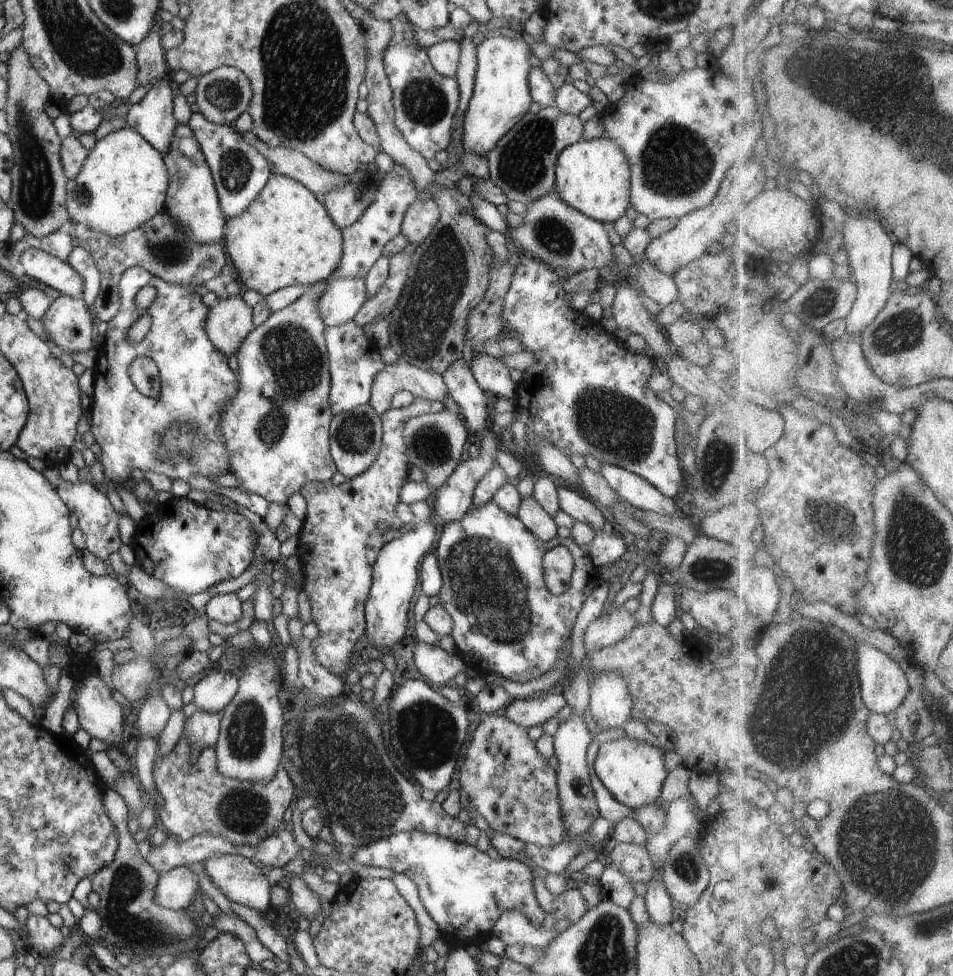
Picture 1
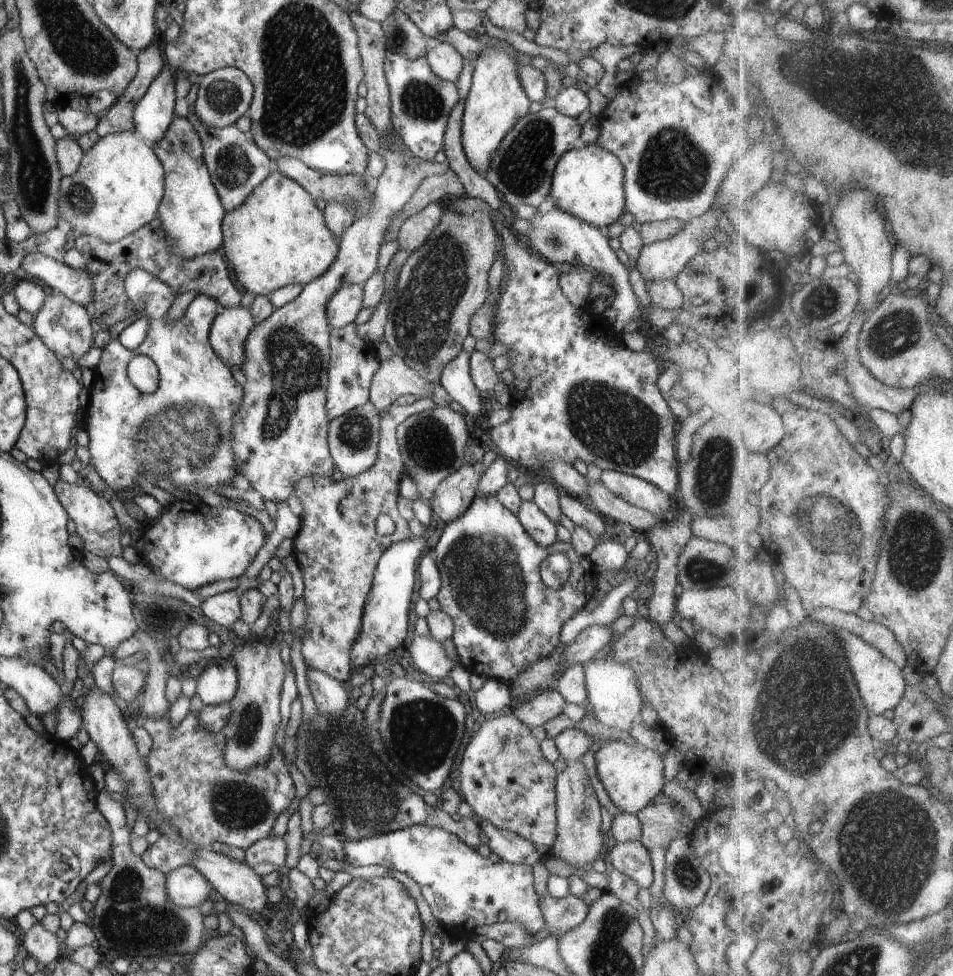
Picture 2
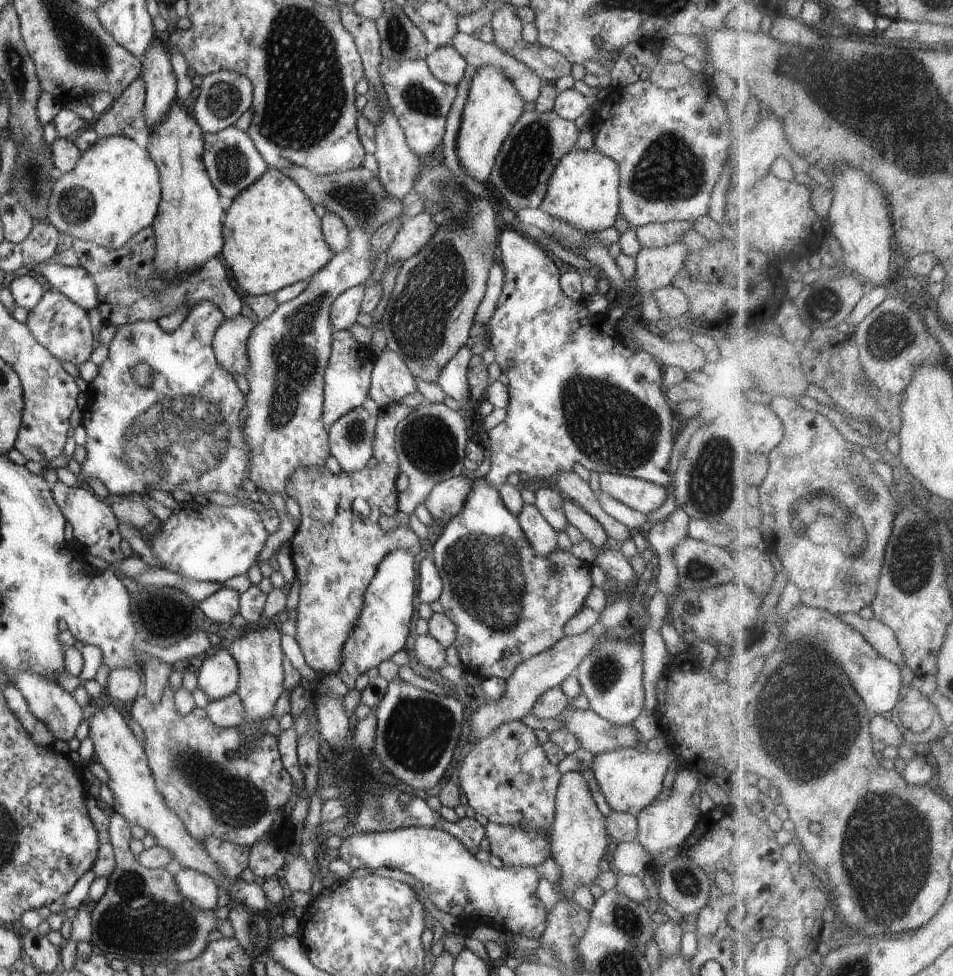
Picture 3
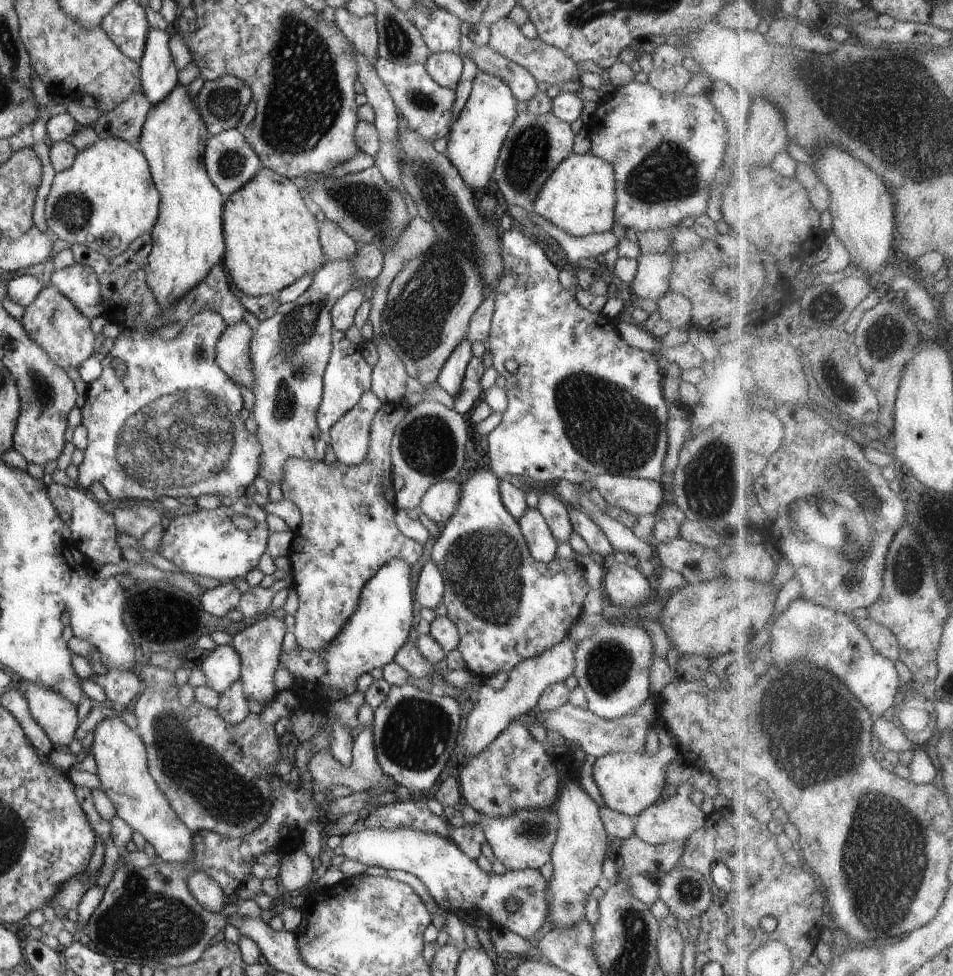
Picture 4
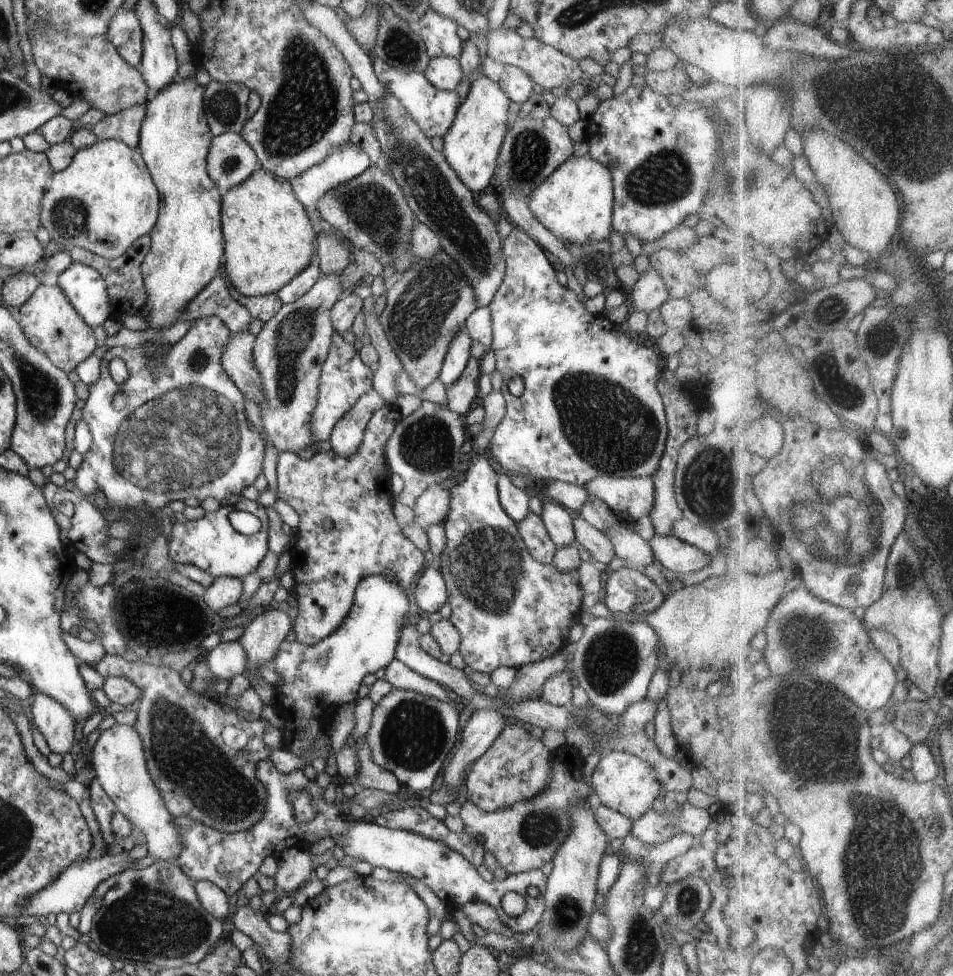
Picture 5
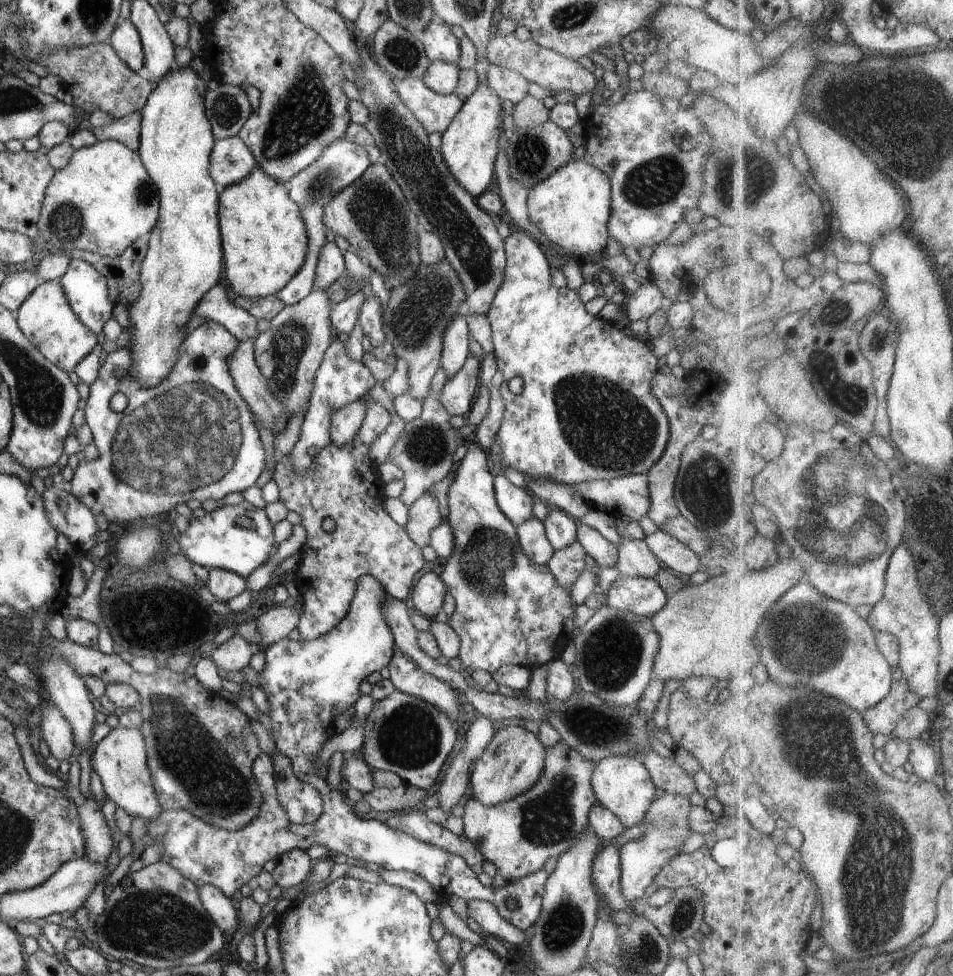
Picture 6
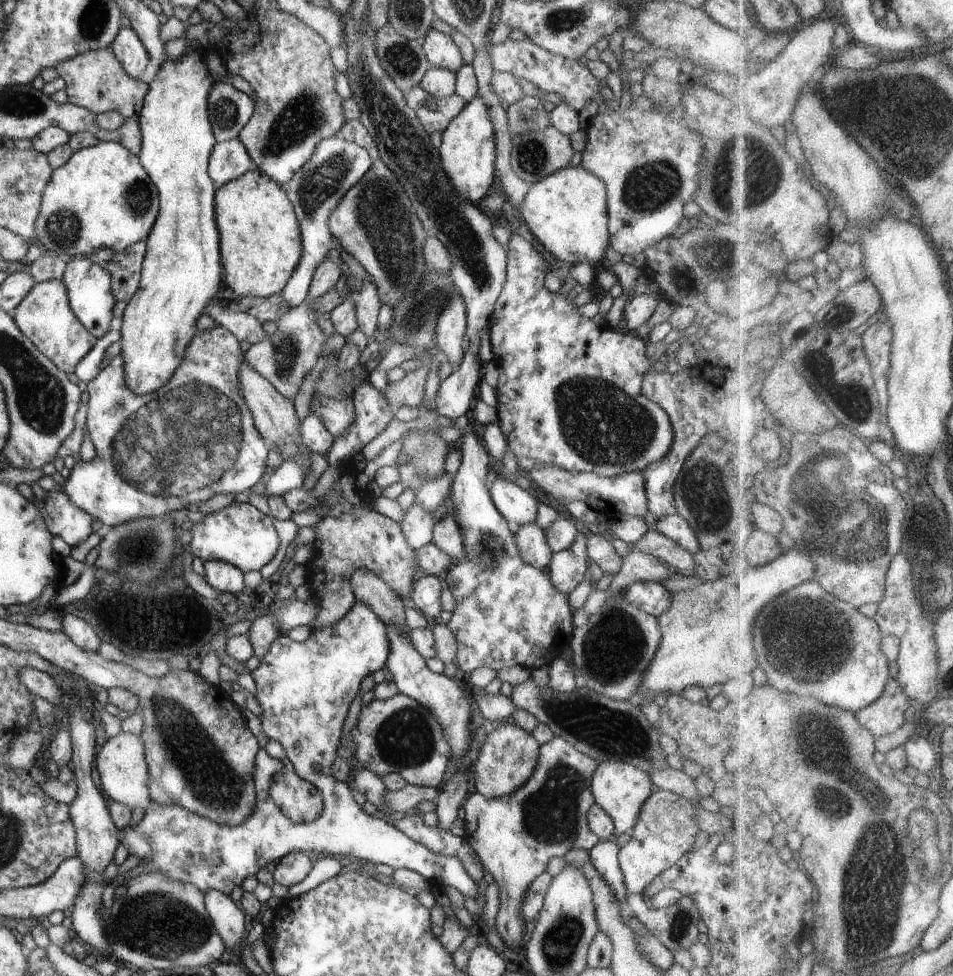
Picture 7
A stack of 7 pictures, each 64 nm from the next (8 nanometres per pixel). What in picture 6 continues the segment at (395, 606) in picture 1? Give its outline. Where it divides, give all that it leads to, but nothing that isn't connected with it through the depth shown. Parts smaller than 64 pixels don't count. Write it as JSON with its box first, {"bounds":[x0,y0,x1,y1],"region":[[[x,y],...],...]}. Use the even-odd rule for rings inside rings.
{"bounds":[143,576,549,931],"region":[[[360,576],[348,614],[330,632],[314,640],[293,641],[289,637],[278,640],[277,644],[264,652],[266,668],[262,672],[255,672],[270,708],[268,717],[274,747],[291,760],[292,770],[300,782],[306,782],[320,792],[323,800],[322,816],[306,825],[288,820],[276,794],[274,772],[277,763],[262,752],[252,765],[254,780],[262,796],[260,812],[252,822],[240,830],[226,830],[196,818],[188,810],[162,810],[154,822],[146,822],[146,837],[143,839],[145,848],[152,846],[156,840],[162,840],[164,856],[160,862],[170,864],[196,886],[211,884],[231,899],[244,883],[254,882],[255,876],[263,871],[266,861],[276,862],[279,856],[290,850],[307,852],[314,845],[322,845],[333,857],[344,854],[362,862],[374,862],[388,870],[414,872],[430,884],[443,902],[447,902],[449,896],[460,896],[466,901],[491,902],[510,925],[520,931],[529,930],[542,915],[545,883],[549,878],[545,871],[532,872],[502,888],[484,886],[461,856],[420,842],[405,832],[390,828],[385,822],[366,820],[357,815],[354,805],[347,799],[344,783],[331,789],[328,778],[318,774],[321,764],[317,756],[326,742],[336,734],[337,716],[360,698],[360,682],[372,672],[387,666],[394,654],[395,636],[382,614],[388,594],[387,588],[376,578]],[[510,896],[520,904],[515,912],[510,911],[506,904]]]}

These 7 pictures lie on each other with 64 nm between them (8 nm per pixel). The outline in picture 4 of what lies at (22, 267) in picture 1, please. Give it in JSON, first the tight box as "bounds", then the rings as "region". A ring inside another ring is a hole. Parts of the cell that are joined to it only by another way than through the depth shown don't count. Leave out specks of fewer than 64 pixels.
{"bounds":[52,263,105,321],"region":[[[75,263],[64,269],[52,270],[52,287],[65,295],[88,321],[103,316],[105,307],[101,298],[101,287],[94,272]]]}

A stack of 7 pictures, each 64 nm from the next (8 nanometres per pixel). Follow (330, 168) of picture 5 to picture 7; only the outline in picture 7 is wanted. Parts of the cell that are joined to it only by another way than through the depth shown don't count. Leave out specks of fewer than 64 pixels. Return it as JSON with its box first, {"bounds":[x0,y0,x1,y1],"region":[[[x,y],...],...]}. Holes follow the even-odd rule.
{"bounds":[280,136,373,307],"region":[[[334,136],[320,141],[314,156],[283,185],[300,222],[300,240],[302,240],[302,258],[280,292],[290,307],[295,307],[306,300],[306,294],[319,263],[328,260],[330,250],[334,248],[332,247],[334,236],[328,226],[332,210],[338,208],[346,192],[364,178],[364,174],[372,165],[373,159],[365,148]]]}

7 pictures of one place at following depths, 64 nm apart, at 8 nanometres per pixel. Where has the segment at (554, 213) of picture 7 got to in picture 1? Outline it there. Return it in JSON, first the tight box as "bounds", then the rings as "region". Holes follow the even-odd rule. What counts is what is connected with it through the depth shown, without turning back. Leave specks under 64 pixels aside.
{"bounds":[555,138,630,224],"region":[[[610,138],[580,140],[564,148],[555,164],[555,185],[562,202],[602,224],[616,222],[630,207],[630,164]]]}

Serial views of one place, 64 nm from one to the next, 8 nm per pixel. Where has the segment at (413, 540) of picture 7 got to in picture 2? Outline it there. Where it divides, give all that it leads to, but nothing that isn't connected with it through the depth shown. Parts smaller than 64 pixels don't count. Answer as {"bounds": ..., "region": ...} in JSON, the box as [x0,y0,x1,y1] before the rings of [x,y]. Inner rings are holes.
{"bounds":[429,463,482,523],"region":[[[466,463],[438,484],[429,505],[440,520],[445,523],[456,520],[468,510],[477,494],[482,470],[482,463]]]}

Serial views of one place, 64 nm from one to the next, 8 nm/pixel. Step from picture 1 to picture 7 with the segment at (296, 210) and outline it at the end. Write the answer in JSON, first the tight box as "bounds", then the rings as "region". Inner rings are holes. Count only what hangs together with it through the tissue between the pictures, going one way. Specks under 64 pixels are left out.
{"bounds":[214,168,302,298],"region":[[[253,168],[218,187],[214,198],[216,206],[214,214],[220,235],[220,254],[226,286],[239,297],[268,298],[280,293],[302,258],[300,222],[296,218],[294,206],[288,200],[283,185],[270,180],[268,176]]]}

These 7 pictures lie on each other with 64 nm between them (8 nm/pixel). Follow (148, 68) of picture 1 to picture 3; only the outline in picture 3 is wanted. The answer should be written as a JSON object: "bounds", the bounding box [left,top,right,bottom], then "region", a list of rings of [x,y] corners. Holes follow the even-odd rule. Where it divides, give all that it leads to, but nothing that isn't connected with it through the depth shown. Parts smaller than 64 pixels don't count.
{"bounds":[94,76,145,139],"region":[[[143,76],[134,80],[110,108],[98,115],[94,130],[100,138],[121,135],[134,139],[138,130],[145,128],[143,107],[145,102],[145,83]]]}

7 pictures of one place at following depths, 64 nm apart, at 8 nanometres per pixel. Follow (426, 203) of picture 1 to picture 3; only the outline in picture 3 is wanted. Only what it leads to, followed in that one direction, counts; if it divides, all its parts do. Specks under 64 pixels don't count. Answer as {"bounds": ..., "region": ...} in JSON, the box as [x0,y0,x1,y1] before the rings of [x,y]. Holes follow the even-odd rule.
{"bounds":[387,211,439,267],"region":[[[427,211],[404,220],[402,229],[387,250],[387,267],[397,260],[404,263],[417,254],[430,241],[439,227],[433,222]]]}

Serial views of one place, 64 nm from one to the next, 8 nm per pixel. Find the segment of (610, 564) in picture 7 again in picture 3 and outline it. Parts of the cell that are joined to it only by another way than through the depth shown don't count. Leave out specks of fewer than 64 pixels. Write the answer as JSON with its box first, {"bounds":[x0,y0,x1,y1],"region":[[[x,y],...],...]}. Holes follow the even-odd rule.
{"bounds":[562,500,611,548],"region":[[[564,500],[562,510],[564,510],[568,523],[578,528],[593,548],[606,548],[611,545],[604,528],[600,526],[598,520],[594,520],[576,501]]]}

